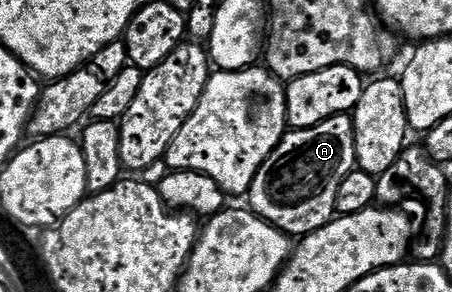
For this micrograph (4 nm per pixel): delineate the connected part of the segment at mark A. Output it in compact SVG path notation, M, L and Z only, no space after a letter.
M353 115L332 116L311 128L287 131L256 174L248 193L249 207L291 238L320 230L335 219L336 193L340 182L355 171L355 158Z

